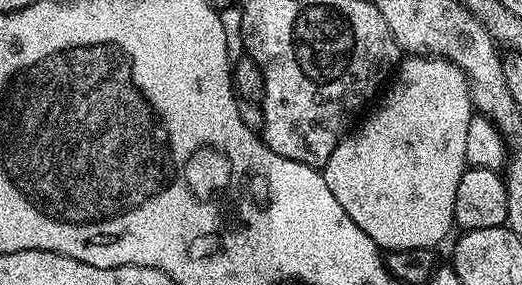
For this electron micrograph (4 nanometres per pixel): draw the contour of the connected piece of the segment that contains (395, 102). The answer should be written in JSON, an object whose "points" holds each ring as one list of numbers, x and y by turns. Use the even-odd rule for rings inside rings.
{"points":[[413,55,398,65,390,84,387,97,378,101,379,109,359,129,343,137,321,171,329,190,333,190,333,198,341,202,345,214,373,238,380,250,434,249,456,227,457,182,461,182,468,167,465,134,473,115,471,85,452,60]]}

